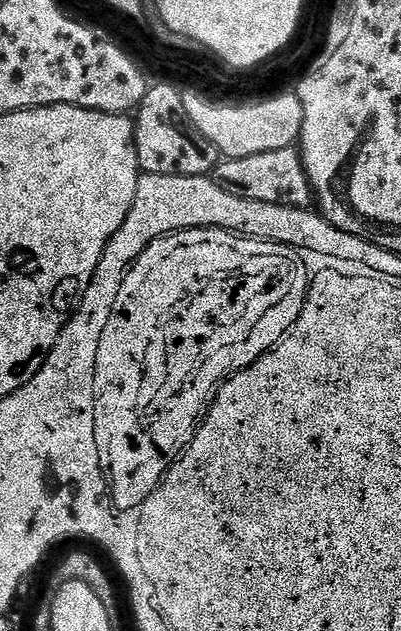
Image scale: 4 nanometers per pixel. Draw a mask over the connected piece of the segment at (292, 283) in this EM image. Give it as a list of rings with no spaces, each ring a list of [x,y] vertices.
[[[181,229],[178,233],[169,233],[166,237],[156,239],[138,256],[134,266],[126,272],[126,278],[120,287],[120,295],[116,299],[116,307],[108,319],[108,327],[104,327],[104,335],[100,339],[102,357],[98,357],[97,449],[102,449],[100,461],[106,461],[106,469],[110,469],[110,475],[106,480],[113,504],[119,510],[137,510],[141,507],[144,499],[148,499],[148,495],[156,491],[163,475],[170,470],[172,462],[189,445],[190,438],[198,428],[208,408],[208,402],[213,398],[218,386],[227,377],[233,377],[240,370],[256,363],[256,359],[269,353],[278,344],[279,339],[292,328],[306,302],[306,288],[310,285],[311,276],[299,250],[272,241],[244,237],[231,233],[229,229]]]

